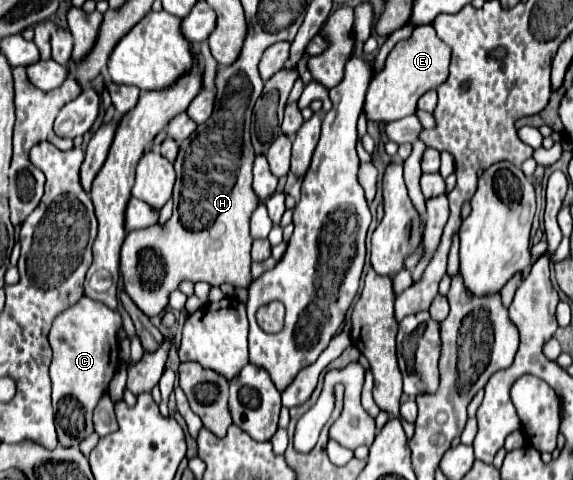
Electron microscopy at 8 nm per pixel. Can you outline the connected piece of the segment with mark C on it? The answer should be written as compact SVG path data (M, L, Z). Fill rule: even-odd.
M83 296L75 306L61 312L49 332L53 348L51 384L53 384L53 410L57 410L57 436L59 444L79 446L79 442L93 434L93 410L107 394L109 382L119 366L119 340L117 334L123 322L119 312L109 310L105 304Z

